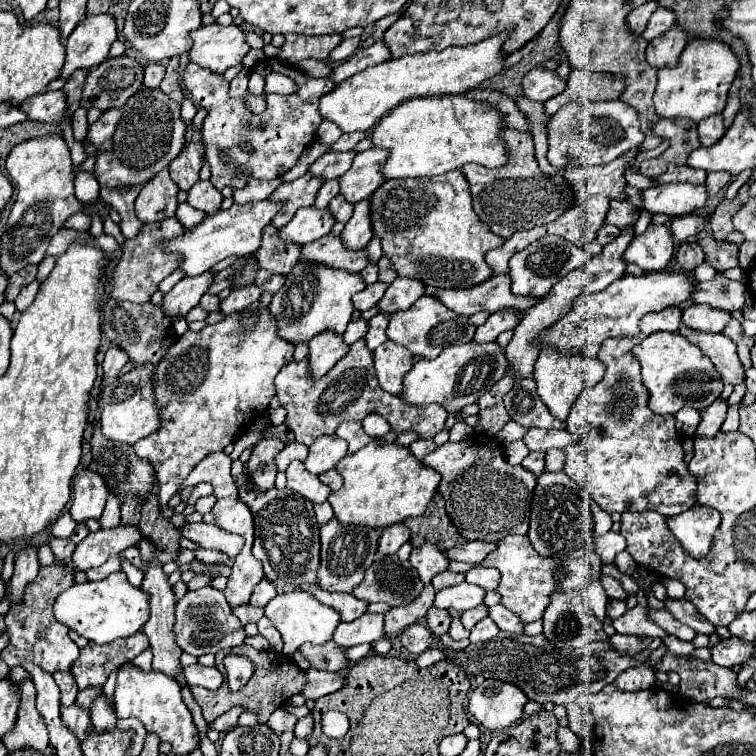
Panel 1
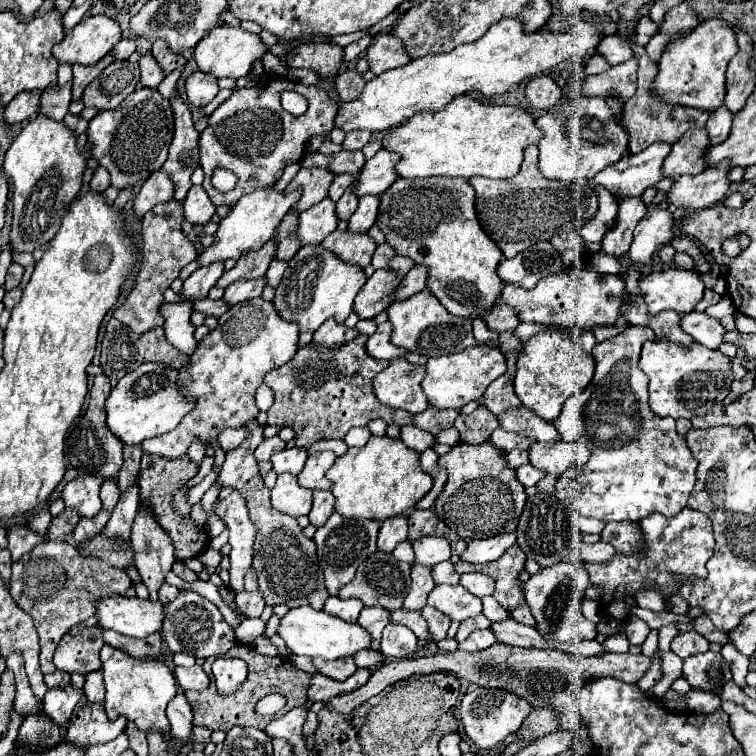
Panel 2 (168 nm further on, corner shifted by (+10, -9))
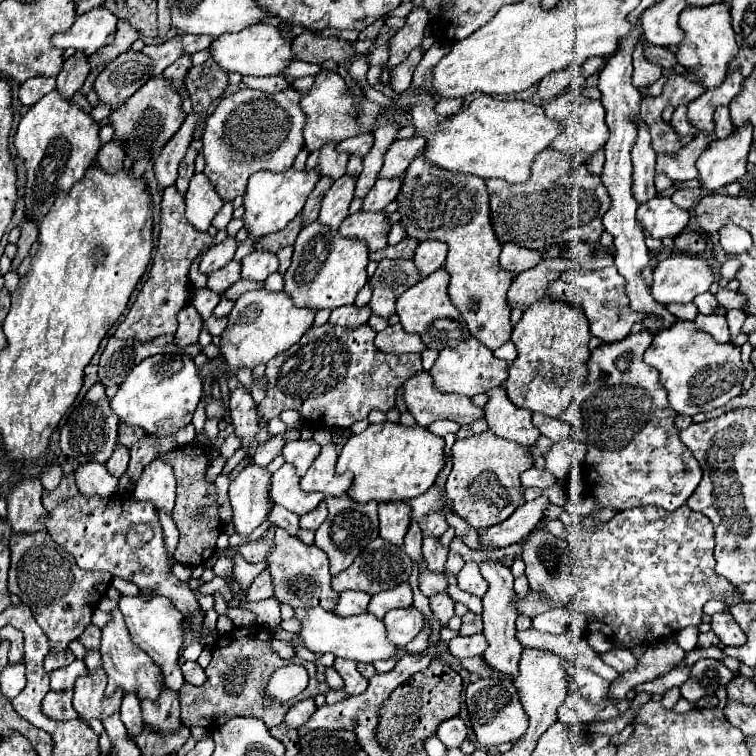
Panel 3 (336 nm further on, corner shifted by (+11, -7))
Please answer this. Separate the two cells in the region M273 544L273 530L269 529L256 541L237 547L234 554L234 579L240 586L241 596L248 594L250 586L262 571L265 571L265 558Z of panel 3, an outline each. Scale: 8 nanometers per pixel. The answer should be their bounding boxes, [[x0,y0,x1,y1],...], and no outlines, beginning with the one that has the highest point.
[[237,529,273,564],[234,553,265,596]]

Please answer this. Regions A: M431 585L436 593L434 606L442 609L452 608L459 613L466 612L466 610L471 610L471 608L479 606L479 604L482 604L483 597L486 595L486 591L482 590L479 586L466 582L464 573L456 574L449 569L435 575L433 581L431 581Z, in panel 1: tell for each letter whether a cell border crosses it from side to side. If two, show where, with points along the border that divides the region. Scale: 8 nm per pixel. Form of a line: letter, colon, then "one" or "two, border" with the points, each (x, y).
A: two, border (464, 581), (440, 589), (436, 593)

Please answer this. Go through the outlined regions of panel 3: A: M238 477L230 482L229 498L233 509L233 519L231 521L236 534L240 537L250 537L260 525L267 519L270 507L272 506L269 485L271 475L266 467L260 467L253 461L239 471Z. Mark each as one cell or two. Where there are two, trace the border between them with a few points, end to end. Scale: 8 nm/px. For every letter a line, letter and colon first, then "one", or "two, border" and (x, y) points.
A: one

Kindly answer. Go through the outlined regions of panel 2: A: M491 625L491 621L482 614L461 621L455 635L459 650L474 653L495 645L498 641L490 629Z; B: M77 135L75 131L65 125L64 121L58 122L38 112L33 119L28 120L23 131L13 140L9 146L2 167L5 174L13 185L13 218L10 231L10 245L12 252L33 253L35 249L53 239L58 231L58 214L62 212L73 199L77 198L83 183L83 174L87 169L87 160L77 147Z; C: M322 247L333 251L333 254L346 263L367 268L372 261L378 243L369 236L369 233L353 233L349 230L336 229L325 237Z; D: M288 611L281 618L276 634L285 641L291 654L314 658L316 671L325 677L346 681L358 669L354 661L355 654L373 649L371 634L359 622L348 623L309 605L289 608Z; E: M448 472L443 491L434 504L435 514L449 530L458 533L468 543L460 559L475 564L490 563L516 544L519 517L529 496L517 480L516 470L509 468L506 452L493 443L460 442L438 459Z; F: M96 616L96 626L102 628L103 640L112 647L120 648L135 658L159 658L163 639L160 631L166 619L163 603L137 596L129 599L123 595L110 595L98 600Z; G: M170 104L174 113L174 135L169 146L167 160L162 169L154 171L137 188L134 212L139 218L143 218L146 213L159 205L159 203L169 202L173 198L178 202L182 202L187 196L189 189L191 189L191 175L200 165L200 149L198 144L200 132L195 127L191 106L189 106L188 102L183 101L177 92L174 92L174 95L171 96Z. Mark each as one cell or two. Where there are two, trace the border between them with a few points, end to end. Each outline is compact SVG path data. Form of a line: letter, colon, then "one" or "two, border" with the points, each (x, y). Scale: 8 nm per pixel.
A: two, border (489, 629), (475, 629), (459, 642)
B: one
C: one
D: two, border (314, 658), (334, 659), (353, 658)
E: two, border (515, 530), (494, 534), (485, 538), (474, 538), (468, 543)
F: two, border (102, 628), (107, 627), (129, 637), (144, 637), (154, 632), (159, 632)
G: two, border (161, 169), (172, 180), (174, 197)

